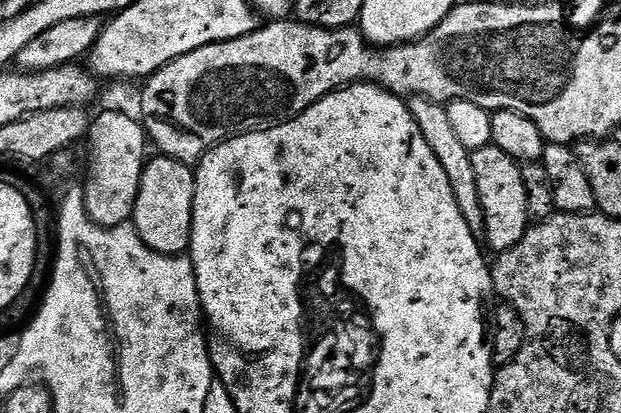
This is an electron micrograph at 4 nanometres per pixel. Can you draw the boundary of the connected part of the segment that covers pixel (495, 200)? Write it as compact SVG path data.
M487 146L472 151L474 164L474 180L478 184L478 196L482 200L484 213L483 241L488 241L487 249L496 250L497 255L502 255L526 233L530 225L528 209L526 208L526 184L522 184L521 163L514 161L502 148Z

